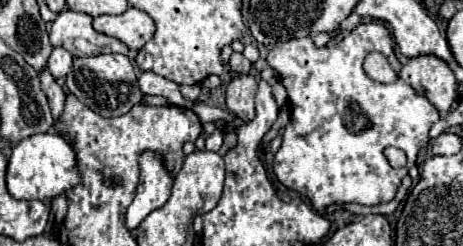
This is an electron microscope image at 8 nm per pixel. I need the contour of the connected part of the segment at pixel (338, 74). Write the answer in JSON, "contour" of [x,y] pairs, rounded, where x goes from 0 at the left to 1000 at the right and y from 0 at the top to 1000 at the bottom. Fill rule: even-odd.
{"contour":[[[816,85],[778,93],[765,126],[747,134],[726,183],[713,191],[683,191],[670,175],[670,150],[657,150],[596,183],[575,232],[579,264],[605,297],[605,329],[622,370],[622,411],[631,443],[626,492],[609,549],[609,589],[592,630],[592,703],[613,760],[648,785],[652,801],[665,801],[687,866],[700,866],[713,833],[821,833],[847,817],[868,720],[881,711],[881,687],[898,663],[907,598],[924,589],[929,516],[950,484],[946,443],[877,329],[860,321],[842,346],[803,329],[782,272],[790,224],[803,207],[834,224],[855,289],[868,280],[864,248],[851,224],[842,134],[834,102]],[[834,598],[860,598],[877,622],[881,663],[873,687],[842,679],[829,630]]]}

